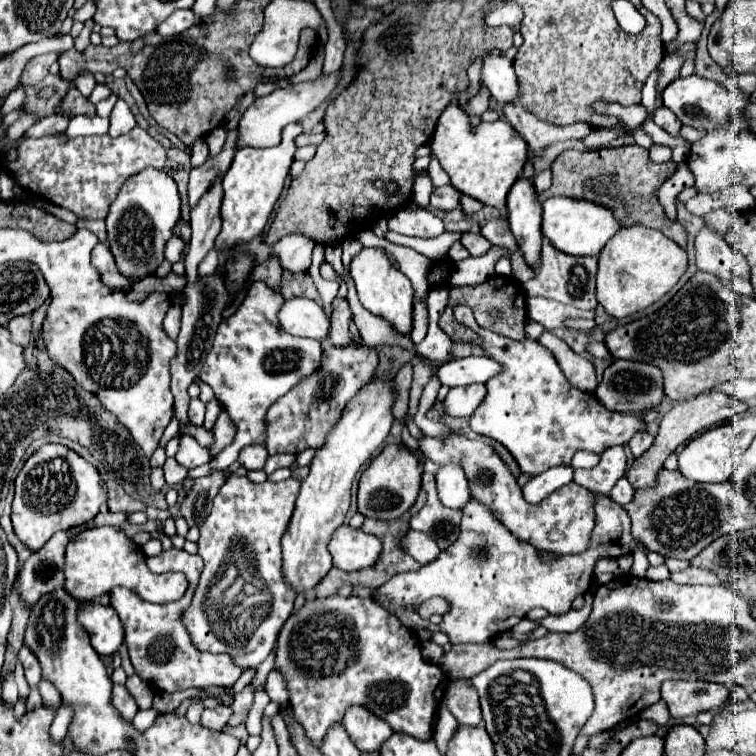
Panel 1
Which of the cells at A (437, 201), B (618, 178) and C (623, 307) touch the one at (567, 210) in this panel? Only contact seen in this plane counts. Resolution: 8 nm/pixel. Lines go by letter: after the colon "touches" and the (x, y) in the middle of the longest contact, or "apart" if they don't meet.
A: apart
B: touches (587, 201)
C: touches (607, 240)

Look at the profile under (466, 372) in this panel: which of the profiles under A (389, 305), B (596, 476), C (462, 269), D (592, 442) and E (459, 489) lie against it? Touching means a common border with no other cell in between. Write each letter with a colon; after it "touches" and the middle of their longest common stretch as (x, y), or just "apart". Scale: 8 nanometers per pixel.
A: apart
B: apart
C: apart
D: touches (497, 363)
E: apart

